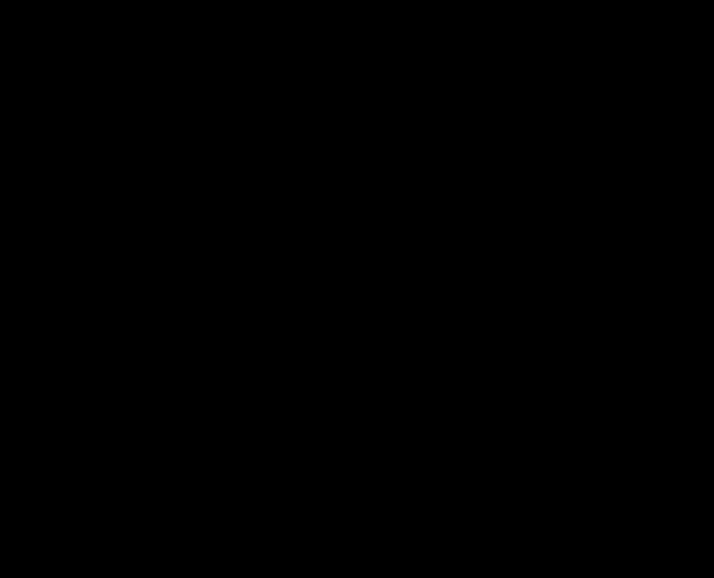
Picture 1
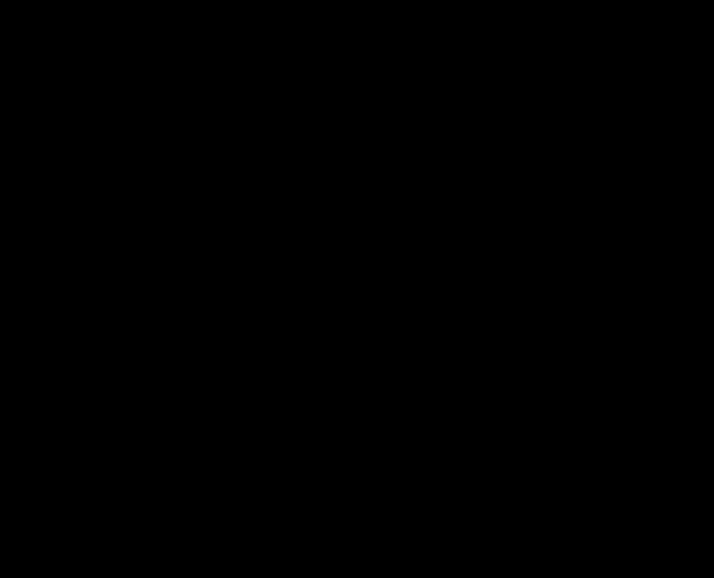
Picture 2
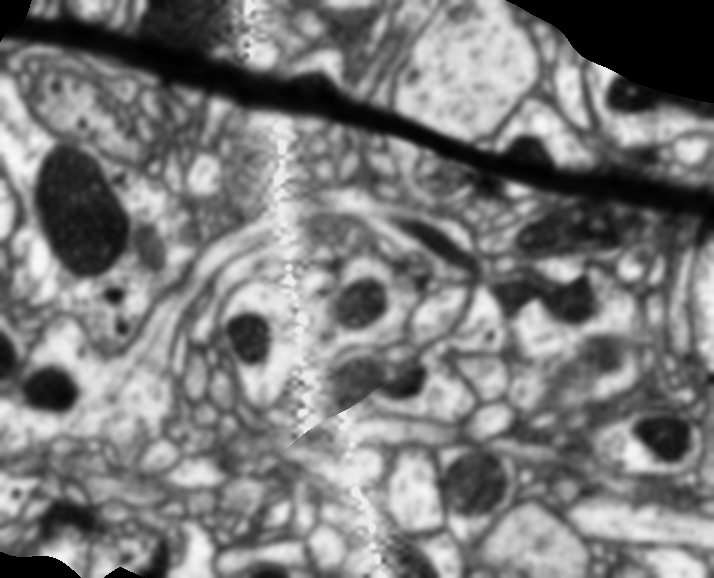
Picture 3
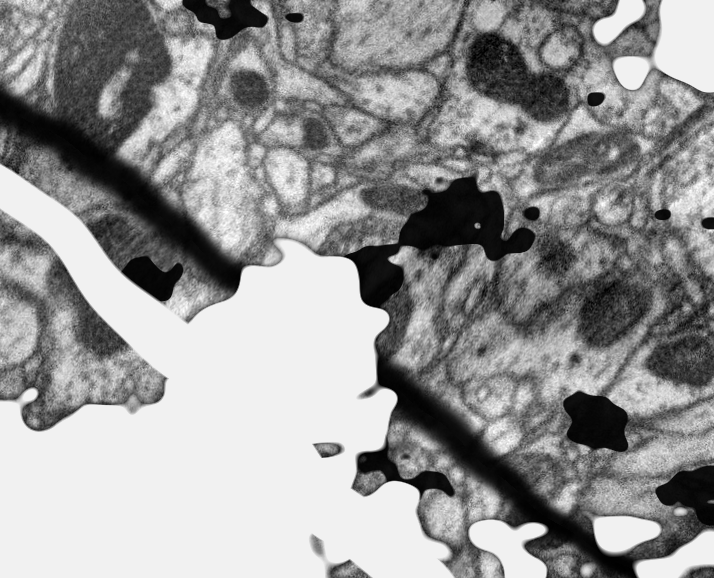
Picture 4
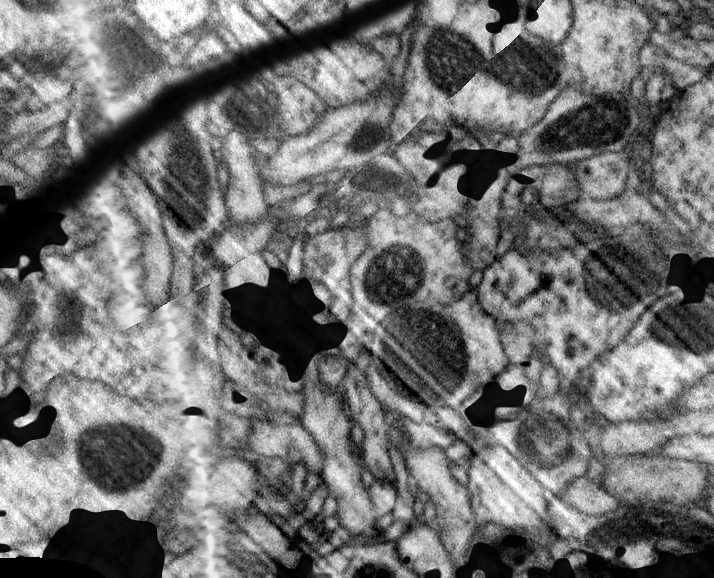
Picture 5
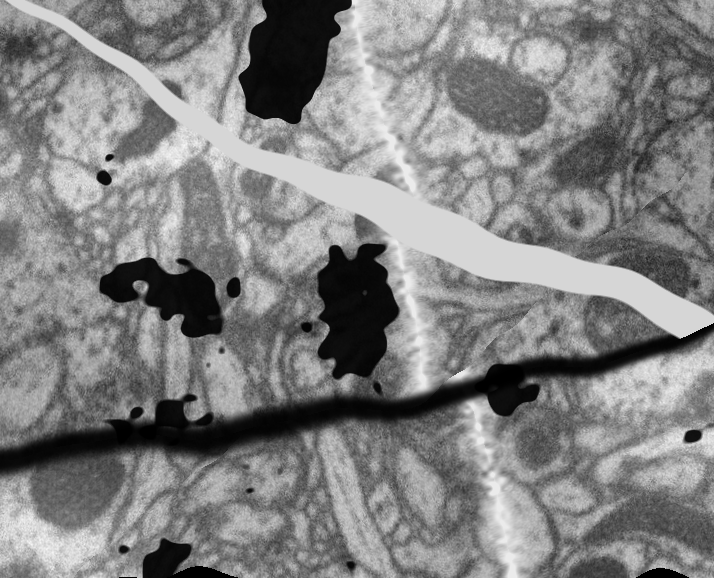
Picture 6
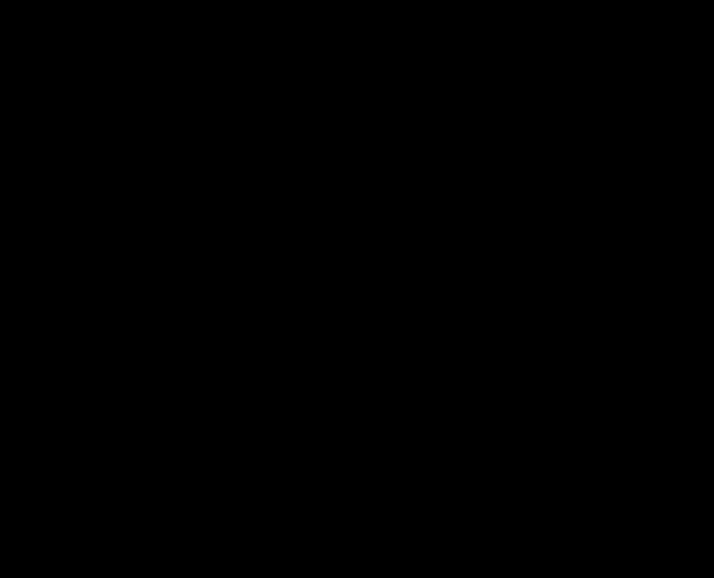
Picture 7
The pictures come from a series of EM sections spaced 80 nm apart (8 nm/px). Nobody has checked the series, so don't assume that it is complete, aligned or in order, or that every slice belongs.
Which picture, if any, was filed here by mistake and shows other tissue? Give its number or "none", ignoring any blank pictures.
none

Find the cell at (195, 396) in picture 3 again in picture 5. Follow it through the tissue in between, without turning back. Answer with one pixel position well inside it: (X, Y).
(240, 365)

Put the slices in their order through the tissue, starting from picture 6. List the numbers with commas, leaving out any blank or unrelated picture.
6, 5, 4, 3

